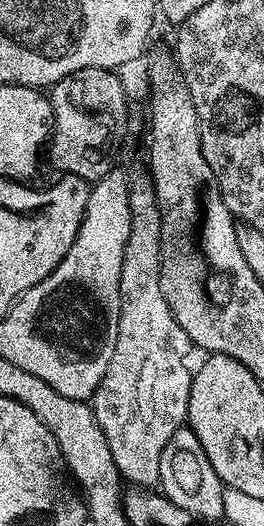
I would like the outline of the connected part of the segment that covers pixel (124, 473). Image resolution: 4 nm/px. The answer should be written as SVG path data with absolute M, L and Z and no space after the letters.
M151 178L131 180L128 188L130 197L130 237L124 246L124 260L120 274L120 320L118 321L118 341L114 341L114 357L106 365L106 377L93 393L90 406L96 412L98 425L106 433L110 453L114 453L114 465L118 465L120 478L132 487L152 489L160 481L160 462L166 441L174 437L179 427L185 426L190 405L190 389L193 372L188 371L188 351L190 344L182 325L174 317L160 284L160 242L162 241L162 221L156 207L156 191Z

